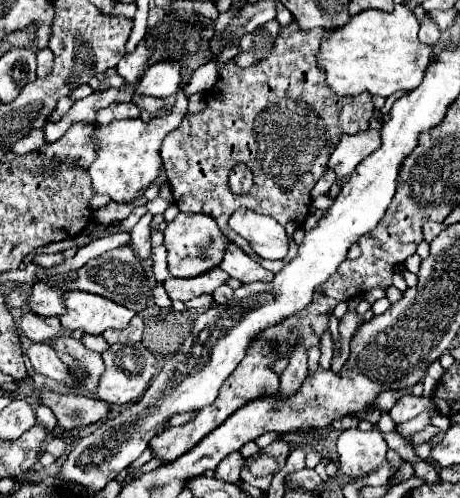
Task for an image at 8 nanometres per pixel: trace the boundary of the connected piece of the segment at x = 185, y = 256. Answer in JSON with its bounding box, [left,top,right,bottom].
[163,213,229,279]

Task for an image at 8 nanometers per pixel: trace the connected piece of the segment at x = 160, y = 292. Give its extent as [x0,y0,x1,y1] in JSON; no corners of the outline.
[152,284,172,307]

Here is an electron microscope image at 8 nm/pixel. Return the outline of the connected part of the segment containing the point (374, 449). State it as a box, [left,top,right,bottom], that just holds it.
[337,429,387,479]

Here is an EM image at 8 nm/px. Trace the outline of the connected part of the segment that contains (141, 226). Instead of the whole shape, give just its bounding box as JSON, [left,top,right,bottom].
[131,211,153,261]

